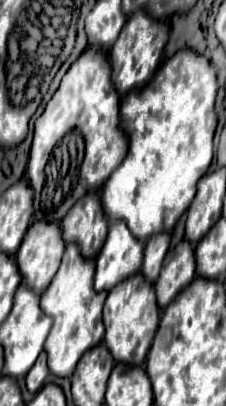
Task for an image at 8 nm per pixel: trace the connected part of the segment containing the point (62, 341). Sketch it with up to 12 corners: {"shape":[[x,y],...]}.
{"shape":[[68,243],[50,289],[44,349],[56,377],[104,337],[106,295],[92,259]]}

